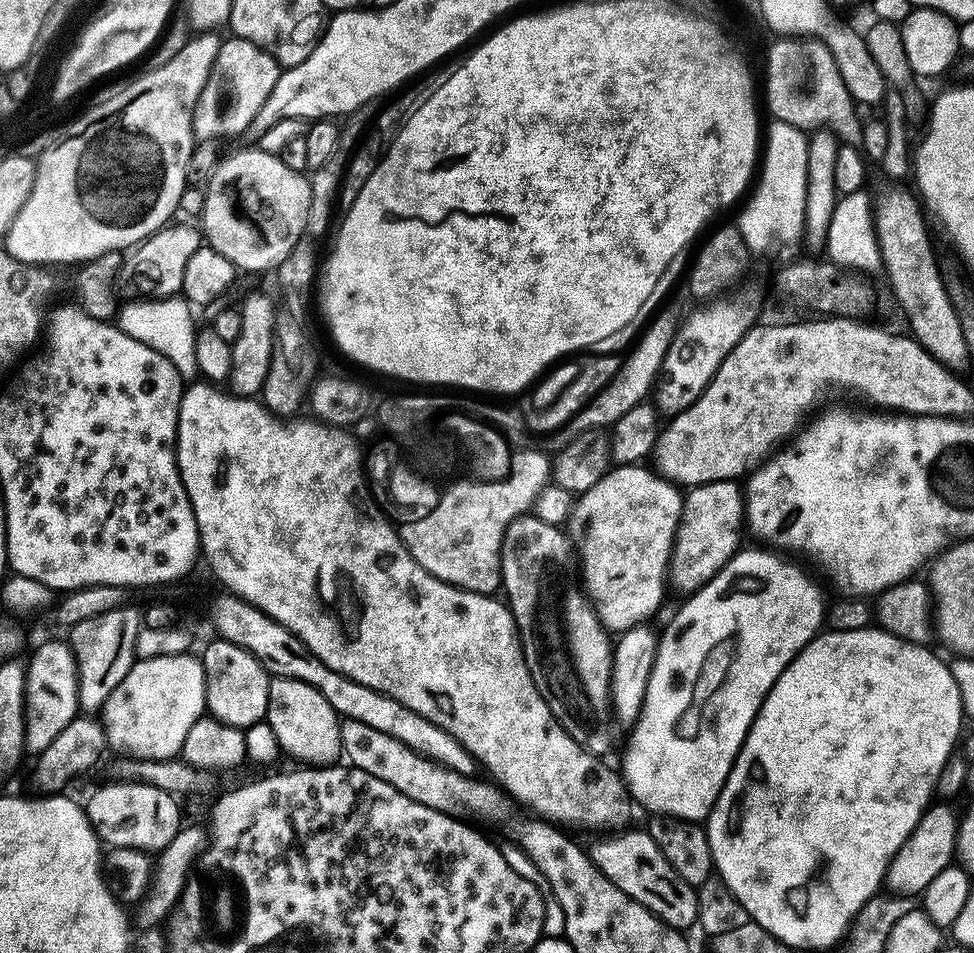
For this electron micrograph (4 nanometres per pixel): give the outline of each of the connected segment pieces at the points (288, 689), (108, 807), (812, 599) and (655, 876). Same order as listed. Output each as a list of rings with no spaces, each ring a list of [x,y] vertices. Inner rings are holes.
[[[273,679],[268,686],[268,715],[266,723],[274,730],[281,749],[300,760],[324,766],[337,761],[340,751],[340,721],[336,711],[310,686],[301,680]]]
[[[113,783],[98,789],[86,803],[88,820],[96,835],[112,848],[164,849],[182,827],[177,797],[148,784]]]
[[[748,548],[737,551],[731,556],[728,563],[708,581],[707,584],[697,588],[687,597],[688,600],[672,616],[672,621],[665,626],[664,632],[659,633],[656,648],[656,661],[650,670],[650,682],[646,686],[646,698],[640,711],[640,716],[635,724],[631,725],[632,738],[628,742],[628,750],[624,758],[623,779],[631,799],[637,805],[640,804],[652,814],[665,816],[679,816],[681,820],[700,822],[707,817],[712,810],[712,804],[718,798],[722,786],[726,782],[732,763],[736,761],[736,755],[740,753],[740,747],[748,736],[750,726],[766,698],[766,694],[774,686],[774,682],[786,670],[786,666],[797,654],[806,647],[812,639],[821,631],[826,620],[826,603],[820,588],[795,564],[792,560],[779,560],[772,552],[763,552],[760,548]]]
[[[620,830],[609,840],[600,840],[593,848],[590,848],[592,863],[596,865],[598,871],[606,874],[606,878],[610,882],[614,882],[614,886],[618,886],[618,890],[622,890],[626,894],[634,897],[642,906],[646,906],[646,910],[650,910],[659,920],[663,920],[669,928],[677,930],[685,930],[697,923],[699,914],[699,902],[697,900],[697,889],[691,884],[682,882],[682,878],[678,878],[678,874],[670,866],[670,862],[666,862],[666,858],[662,858],[662,850],[658,850],[658,846],[654,846],[654,838],[648,836],[647,831],[640,832],[624,832],[628,830]]]

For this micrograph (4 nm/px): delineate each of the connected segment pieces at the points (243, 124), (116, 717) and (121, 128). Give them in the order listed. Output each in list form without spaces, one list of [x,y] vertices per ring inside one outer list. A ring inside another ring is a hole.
[[[232,36],[221,43],[218,58],[192,112],[192,134],[197,141],[236,136],[251,129],[258,110],[270,98],[282,69],[276,59],[254,42]]]
[[[181,654],[178,656],[155,656],[149,660],[137,659],[133,663],[132,669],[126,674],[126,678],[122,678],[122,682],[118,682],[118,686],[110,694],[110,698],[106,698],[102,709],[102,723],[104,727],[104,735],[107,743],[112,744],[118,751],[126,754],[139,754],[143,760],[170,760],[181,755],[184,743],[186,742],[186,734],[190,734],[199,725],[201,716],[205,715],[206,701],[204,699],[204,666],[199,659],[196,660],[192,654]]]
[[[112,108],[112,116],[102,121],[102,130],[90,130],[90,138],[84,132],[84,136],[76,136],[76,140],[68,138],[68,142],[84,142],[76,152],[76,158],[72,158],[74,192],[82,212],[98,226],[130,230],[148,222],[148,216],[156,210],[166,186],[168,162],[162,144],[154,136],[122,124],[120,118],[114,118],[116,112],[118,108]],[[107,118],[112,118],[112,124],[108,124]]]

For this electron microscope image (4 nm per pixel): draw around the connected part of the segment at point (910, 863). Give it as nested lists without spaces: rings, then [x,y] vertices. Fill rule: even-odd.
[[[933,803],[924,809],[916,828],[906,838],[906,842],[894,854],[888,867],[886,888],[889,893],[905,896],[923,894],[926,886],[942,874],[952,863],[956,854],[956,827],[958,825],[958,812],[951,808],[951,803]]]

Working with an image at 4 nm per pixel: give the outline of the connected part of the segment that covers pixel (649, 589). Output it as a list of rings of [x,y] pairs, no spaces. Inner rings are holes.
[[[639,463],[626,464],[623,466],[613,467],[606,475],[598,481],[594,486],[590,486],[590,490],[581,493],[578,503],[574,508],[574,517],[580,523],[580,544],[578,540],[578,552],[582,557],[582,580],[586,585],[587,593],[590,595],[591,601],[594,603],[597,616],[600,617],[601,623],[606,627],[609,633],[619,634],[633,628],[636,624],[643,624],[660,608],[660,603],[664,600],[664,580],[669,579],[670,565],[672,563],[672,548],[676,542],[676,528],[680,525],[680,514],[684,510],[684,502],[682,492],[677,485],[664,476],[657,474],[651,467],[640,468]]]

